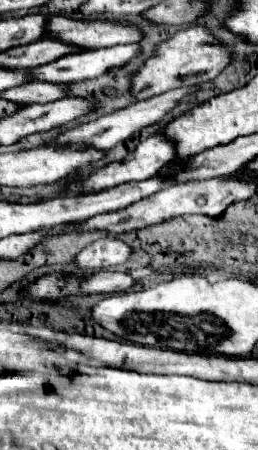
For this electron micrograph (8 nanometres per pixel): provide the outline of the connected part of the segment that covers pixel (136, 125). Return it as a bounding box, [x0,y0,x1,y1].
[52,86,198,150]

